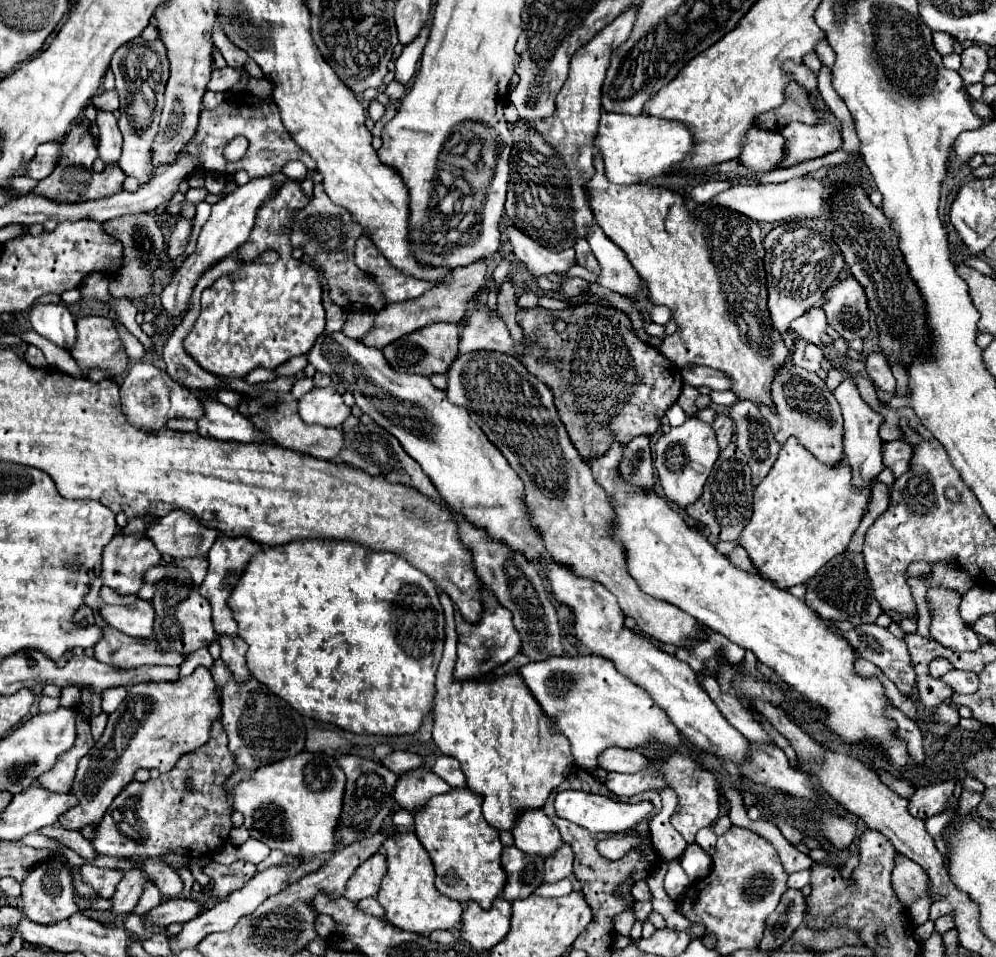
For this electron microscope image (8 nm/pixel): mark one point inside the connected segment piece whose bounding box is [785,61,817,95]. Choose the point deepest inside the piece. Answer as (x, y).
(803, 76)

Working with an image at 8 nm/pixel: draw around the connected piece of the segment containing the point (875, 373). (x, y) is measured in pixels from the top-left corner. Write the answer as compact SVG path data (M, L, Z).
M875 351L875 353L867 355L865 371L867 371L869 379L875 383L877 389L881 389L885 393L893 393L895 391L895 377L891 373L887 357L881 351Z

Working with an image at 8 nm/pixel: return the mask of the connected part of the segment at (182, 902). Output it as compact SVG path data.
M169 899L147 913L147 919L157 927L171 923L187 923L203 911L203 903L197 899Z

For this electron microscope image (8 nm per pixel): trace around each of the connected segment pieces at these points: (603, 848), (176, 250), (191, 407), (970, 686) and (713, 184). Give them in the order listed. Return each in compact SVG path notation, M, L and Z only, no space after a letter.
M611 837L611 839L599 841L599 853L615 861L615 859L621 859L635 845L637 845L637 837Z
M179 217L179 221L177 221L175 227L173 227L173 233L171 233L169 241L167 241L167 253L169 253L171 259L183 255L187 243L189 243L189 233L191 233L191 229L193 229L193 219L183 219L183 217Z
M143 361L135 363L131 367L131 371L127 373L127 377L123 379L123 383L121 383L121 405L123 405L123 413L125 413L127 421L131 425L147 429L147 431L161 429L173 417L201 419L205 413L203 403L199 401L199 397L193 391L181 387L167 373L159 371L157 367L153 367L149 363L143 363Z
M951 669L949 673L945 673L941 677L943 683L947 683L953 693L957 695L969 695L969 693L975 693L975 689L979 689L979 677L975 673L967 673L967 671L957 671L957 669Z
M707 181L707 183L701 183L701 185L693 187L691 199L695 203L707 203L707 201L711 201L713 197L717 197L721 191L725 191L729 187L731 187L729 181Z

